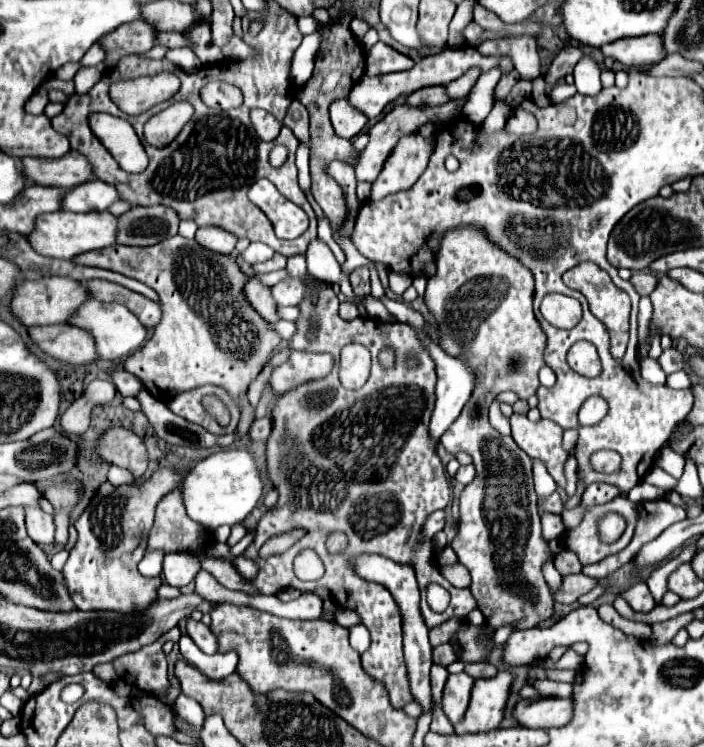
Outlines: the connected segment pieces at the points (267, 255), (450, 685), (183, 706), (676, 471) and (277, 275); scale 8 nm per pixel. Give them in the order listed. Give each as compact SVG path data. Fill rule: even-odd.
M250 243L248 249L242 251L242 259L248 263L262 263L262 261L272 259L272 255L274 251L264 243Z
M466 673L448 675L448 683L444 685L442 709L452 723L458 723L464 717L468 701L470 701L472 685L474 685L474 679Z
M180 693L178 699L176 699L176 711L178 711L186 721L190 721L192 725L196 725L196 731L202 729L204 711L202 711L202 707L200 707L194 699L190 699L188 695Z
M664 445L664 447L658 451L658 455L656 455L656 459L654 459L654 465L660 467L660 469L664 469L666 473L670 473L672 477L680 479L682 471L684 471L684 457L678 455L678 453L674 453L668 445Z
M286 267L284 269L280 269L277 271L272 271L268 273L254 273L249 276L249 280L257 278L259 279L264 285L268 287L274 286L276 283L280 282L282 279L286 278Z

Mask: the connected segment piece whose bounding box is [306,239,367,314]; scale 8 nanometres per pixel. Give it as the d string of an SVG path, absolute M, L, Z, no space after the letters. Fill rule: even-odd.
M314 239L306 251L306 265L308 265L308 273L316 279L324 279L328 283L340 283L340 291L346 295L346 297L356 303L360 314L366 314L366 308L361 303L361 297L354 294L350 289L350 283L348 279L342 277L340 273L340 265L334 257L334 253L328 249L328 245L322 241L322 239Z

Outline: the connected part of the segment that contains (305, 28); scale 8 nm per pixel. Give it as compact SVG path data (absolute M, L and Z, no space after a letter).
M312 16L300 17L298 21L298 26L300 32L305 36L314 33L320 23L315 20Z

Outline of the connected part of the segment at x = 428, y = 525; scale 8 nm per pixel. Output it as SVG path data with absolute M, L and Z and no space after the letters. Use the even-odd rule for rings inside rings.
M436 511L436 513L432 513L432 515L424 521L424 535L426 535L426 539L430 539L430 537L434 537L434 533L442 531L444 525L446 525L444 511Z

